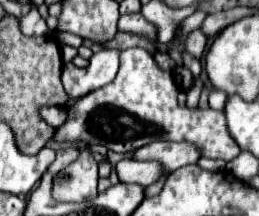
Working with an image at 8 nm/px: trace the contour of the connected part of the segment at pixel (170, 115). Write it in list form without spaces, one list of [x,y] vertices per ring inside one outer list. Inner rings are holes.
[[[140,46],[128,48],[120,54],[120,70],[116,78],[108,86],[80,96],[68,108],[66,122],[56,128],[50,140],[70,144],[84,142],[88,146],[102,144],[118,154],[134,152],[156,140],[190,142],[204,158],[220,158],[224,162],[234,160],[240,154],[240,148],[228,134],[224,112],[212,108],[180,108],[178,94],[180,88],[176,86],[172,72],[158,68],[148,50]]]

